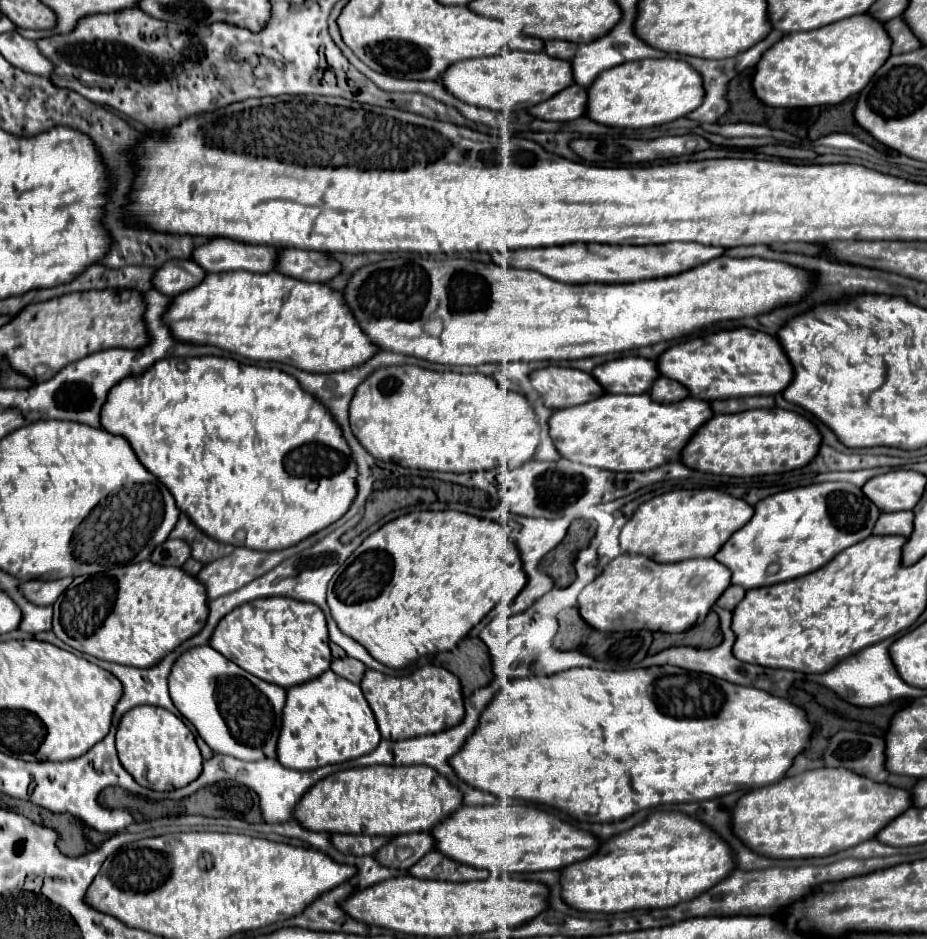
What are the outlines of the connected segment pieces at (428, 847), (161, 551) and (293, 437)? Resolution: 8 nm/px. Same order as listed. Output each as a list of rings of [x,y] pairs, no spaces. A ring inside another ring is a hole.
[[[430,832],[402,834],[392,838],[390,844],[386,844],[384,848],[380,848],[376,860],[380,864],[386,864],[388,868],[408,870],[434,848],[436,848],[436,838]]]
[[[166,540],[152,552],[152,562],[162,566],[182,566],[192,556],[190,546],[184,540]]]
[[[198,356],[198,358],[166,358],[158,360],[152,368],[148,368],[142,376],[130,376],[116,384],[110,390],[110,396],[106,400],[106,408],[102,408],[102,426],[110,434],[118,434],[130,440],[138,460],[150,470],[166,488],[172,492],[176,506],[202,528],[208,536],[214,536],[214,540],[246,540],[246,542],[224,542],[234,546],[246,546],[250,550],[262,550],[262,552],[276,552],[290,546],[296,546],[300,540],[328,528],[336,520],[340,520],[348,508],[352,506],[358,486],[358,464],[352,458],[352,450],[348,442],[344,440],[342,428],[338,428],[338,422],[334,416],[320,404],[312,394],[304,392],[294,380],[294,376],[276,370],[276,368],[260,368],[260,366],[248,366],[232,358],[220,358],[220,356]]]

